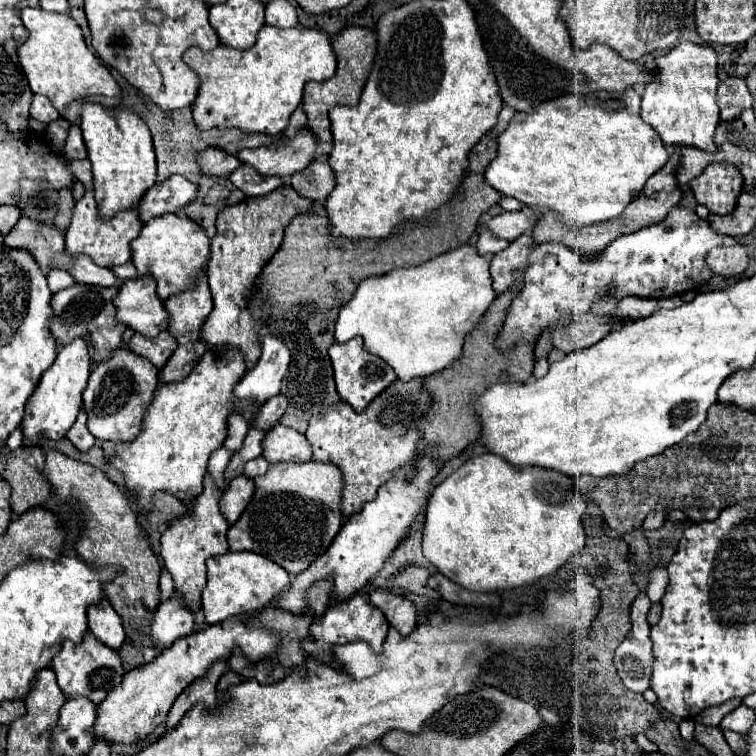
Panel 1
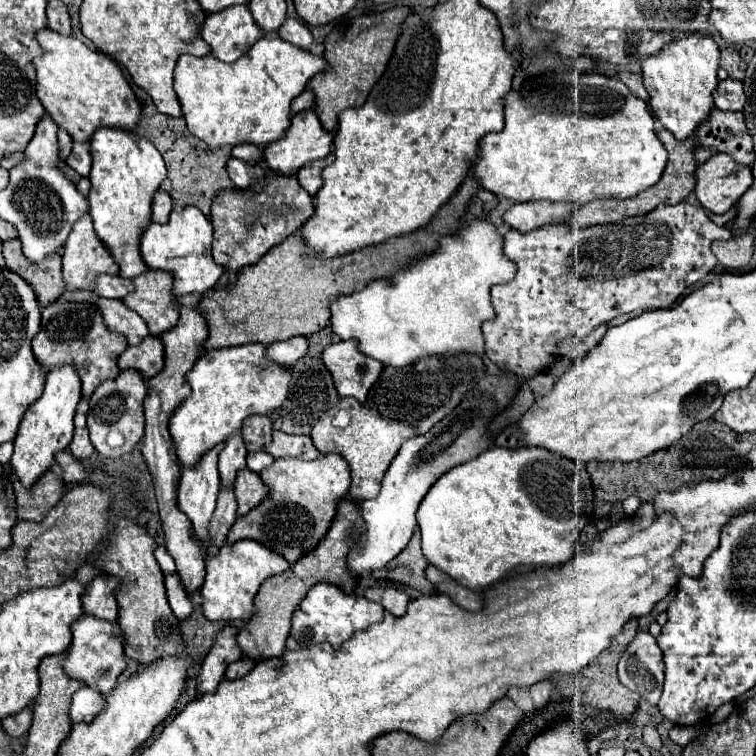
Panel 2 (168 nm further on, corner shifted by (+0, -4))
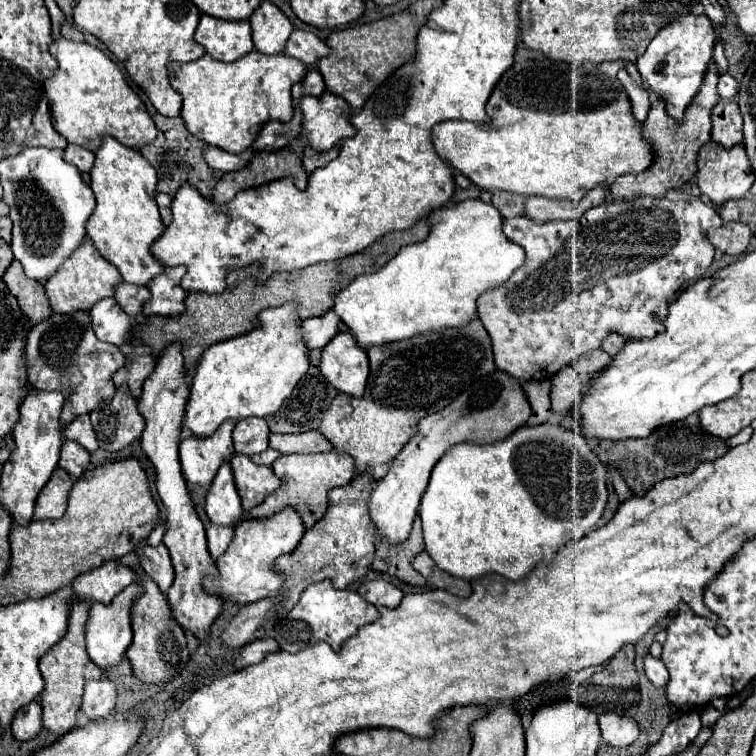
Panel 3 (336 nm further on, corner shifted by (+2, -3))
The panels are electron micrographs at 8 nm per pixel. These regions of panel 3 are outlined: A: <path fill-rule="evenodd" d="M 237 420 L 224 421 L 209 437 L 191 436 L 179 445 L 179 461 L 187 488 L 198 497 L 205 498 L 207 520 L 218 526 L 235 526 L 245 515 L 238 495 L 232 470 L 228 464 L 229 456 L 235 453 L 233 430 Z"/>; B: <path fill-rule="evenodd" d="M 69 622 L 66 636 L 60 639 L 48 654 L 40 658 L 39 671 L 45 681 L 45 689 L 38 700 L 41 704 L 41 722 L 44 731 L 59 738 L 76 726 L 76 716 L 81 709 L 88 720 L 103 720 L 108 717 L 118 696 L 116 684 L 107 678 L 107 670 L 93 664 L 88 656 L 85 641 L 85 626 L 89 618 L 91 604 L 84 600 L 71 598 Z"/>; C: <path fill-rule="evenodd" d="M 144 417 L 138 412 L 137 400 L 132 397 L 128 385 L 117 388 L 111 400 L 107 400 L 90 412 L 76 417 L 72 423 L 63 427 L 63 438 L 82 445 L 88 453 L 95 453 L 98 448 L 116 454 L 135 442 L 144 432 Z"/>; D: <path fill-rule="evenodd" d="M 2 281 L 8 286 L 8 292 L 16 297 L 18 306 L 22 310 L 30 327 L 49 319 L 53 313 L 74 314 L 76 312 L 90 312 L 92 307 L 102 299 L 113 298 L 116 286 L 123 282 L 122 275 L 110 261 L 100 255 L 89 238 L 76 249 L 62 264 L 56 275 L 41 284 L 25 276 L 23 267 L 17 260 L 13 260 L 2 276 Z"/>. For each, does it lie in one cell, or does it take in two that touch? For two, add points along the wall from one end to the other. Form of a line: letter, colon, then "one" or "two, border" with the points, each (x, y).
A: two, border (227, 460), (217, 469), (204, 495), (205, 497)
B: two, border (105, 676), (88, 679), (85, 682), (80, 701), (81, 708)
C: two, border (89, 414), (90, 423), (99, 447)
D: two, border (43, 284), (47, 303), (53, 312)

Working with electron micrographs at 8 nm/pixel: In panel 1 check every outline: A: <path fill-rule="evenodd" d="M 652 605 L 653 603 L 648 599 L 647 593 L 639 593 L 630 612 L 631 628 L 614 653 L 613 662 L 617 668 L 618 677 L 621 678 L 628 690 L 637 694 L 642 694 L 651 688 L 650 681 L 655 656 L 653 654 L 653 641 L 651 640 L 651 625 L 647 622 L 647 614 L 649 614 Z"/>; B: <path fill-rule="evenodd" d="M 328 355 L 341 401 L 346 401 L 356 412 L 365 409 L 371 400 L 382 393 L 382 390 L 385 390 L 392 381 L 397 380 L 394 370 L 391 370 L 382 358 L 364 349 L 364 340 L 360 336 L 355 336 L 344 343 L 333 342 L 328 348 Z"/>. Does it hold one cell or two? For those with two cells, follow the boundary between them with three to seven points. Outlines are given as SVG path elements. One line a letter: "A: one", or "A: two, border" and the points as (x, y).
A: one
B: one

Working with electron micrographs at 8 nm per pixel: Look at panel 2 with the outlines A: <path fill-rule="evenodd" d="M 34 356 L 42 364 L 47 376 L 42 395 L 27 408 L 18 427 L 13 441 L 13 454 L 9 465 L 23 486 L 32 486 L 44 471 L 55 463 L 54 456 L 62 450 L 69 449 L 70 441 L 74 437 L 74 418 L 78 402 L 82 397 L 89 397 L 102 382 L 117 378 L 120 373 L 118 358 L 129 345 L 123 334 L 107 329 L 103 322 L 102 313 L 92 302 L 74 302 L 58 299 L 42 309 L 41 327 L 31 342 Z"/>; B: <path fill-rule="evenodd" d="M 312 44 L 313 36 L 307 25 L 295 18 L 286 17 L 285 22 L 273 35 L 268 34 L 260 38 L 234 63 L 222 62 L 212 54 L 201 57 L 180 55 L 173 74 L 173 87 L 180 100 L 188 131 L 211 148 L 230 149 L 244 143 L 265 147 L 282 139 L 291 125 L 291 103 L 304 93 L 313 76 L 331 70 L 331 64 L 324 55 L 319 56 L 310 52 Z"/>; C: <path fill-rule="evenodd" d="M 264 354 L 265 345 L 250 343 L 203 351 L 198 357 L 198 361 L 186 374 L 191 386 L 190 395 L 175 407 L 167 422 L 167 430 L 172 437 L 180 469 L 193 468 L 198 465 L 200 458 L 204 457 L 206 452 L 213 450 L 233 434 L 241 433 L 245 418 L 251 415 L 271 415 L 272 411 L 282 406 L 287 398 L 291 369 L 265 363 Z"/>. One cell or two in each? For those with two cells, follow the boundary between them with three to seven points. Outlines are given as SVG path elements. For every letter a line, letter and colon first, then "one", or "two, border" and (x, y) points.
A: two, border (47, 371), (62, 363), (70, 363), (78, 375), (83, 396)
B: two, border (274, 34), (292, 44), (308, 49)
C: one

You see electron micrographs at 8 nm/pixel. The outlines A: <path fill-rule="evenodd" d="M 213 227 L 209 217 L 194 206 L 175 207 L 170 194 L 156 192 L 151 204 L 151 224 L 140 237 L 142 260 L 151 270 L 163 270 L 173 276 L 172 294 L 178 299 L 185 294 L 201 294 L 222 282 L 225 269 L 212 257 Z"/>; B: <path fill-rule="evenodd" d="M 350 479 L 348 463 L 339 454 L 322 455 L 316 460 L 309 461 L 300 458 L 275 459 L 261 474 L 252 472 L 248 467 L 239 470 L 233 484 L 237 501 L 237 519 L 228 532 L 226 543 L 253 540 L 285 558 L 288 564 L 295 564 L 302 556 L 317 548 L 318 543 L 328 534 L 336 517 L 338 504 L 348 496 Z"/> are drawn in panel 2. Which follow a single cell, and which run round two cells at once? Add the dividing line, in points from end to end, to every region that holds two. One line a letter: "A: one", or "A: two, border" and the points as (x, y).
A: two, border (174, 206), (165, 223), (151, 223)
B: two, border (259, 474), (259, 478), (267, 488), (267, 493), (253, 508), (237, 518)

